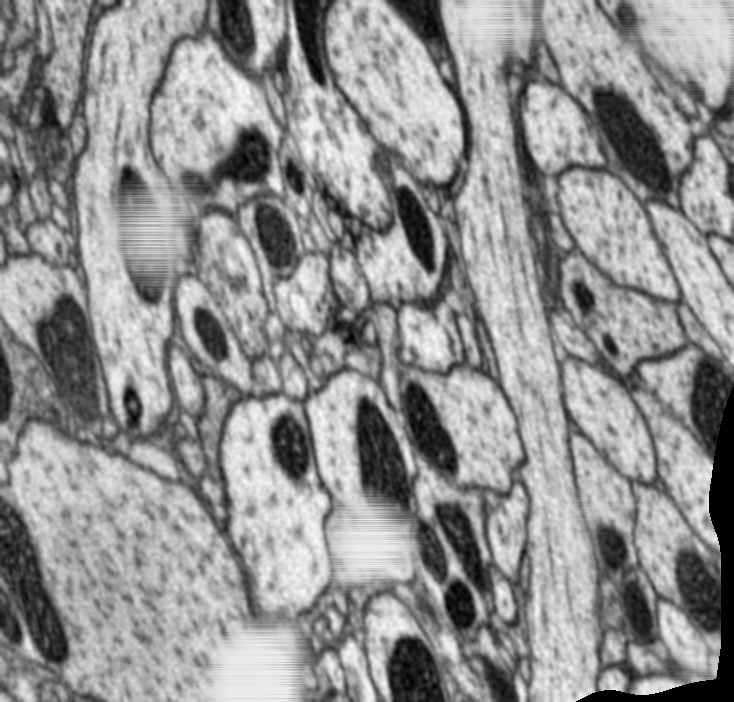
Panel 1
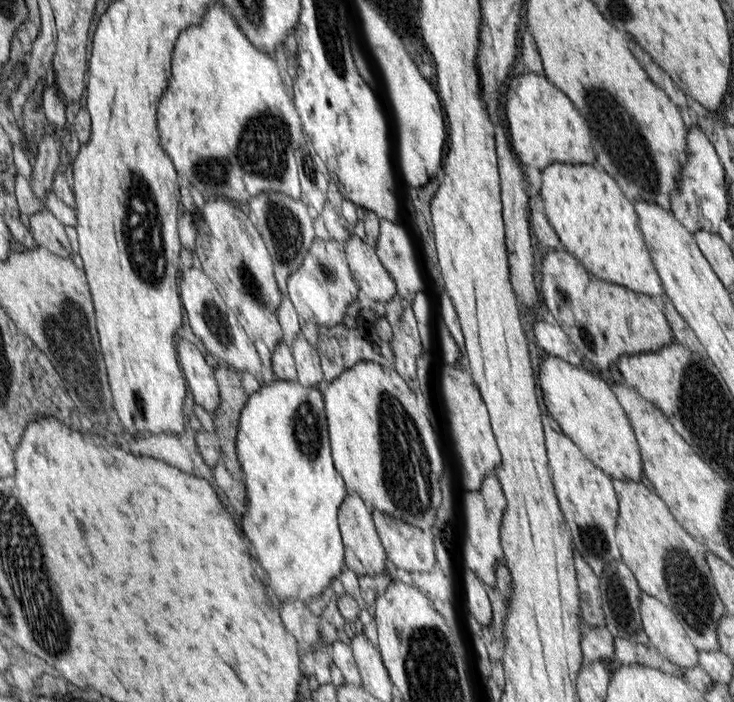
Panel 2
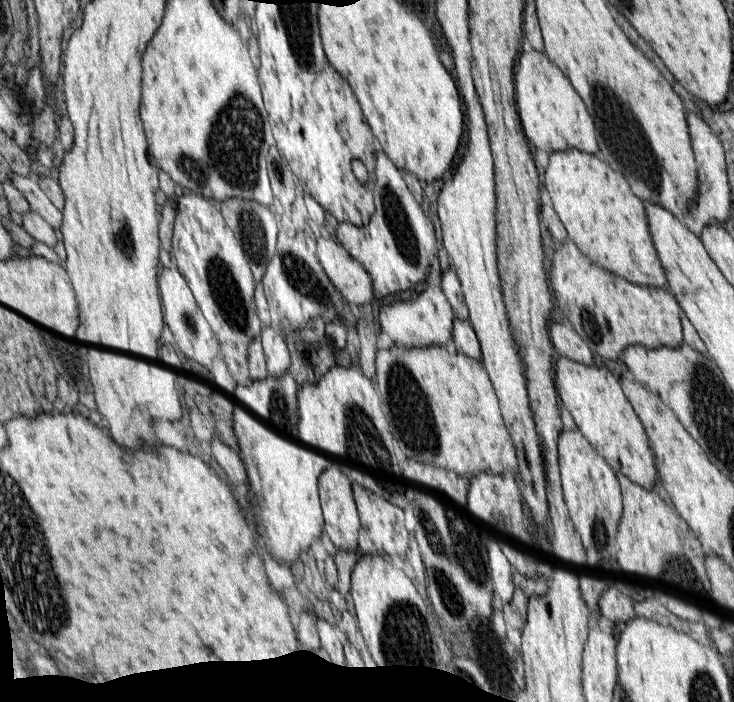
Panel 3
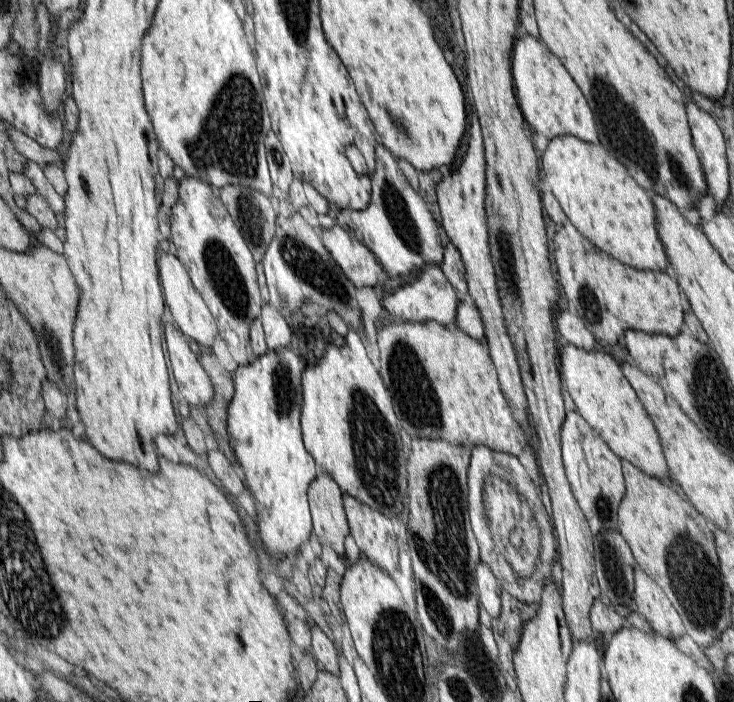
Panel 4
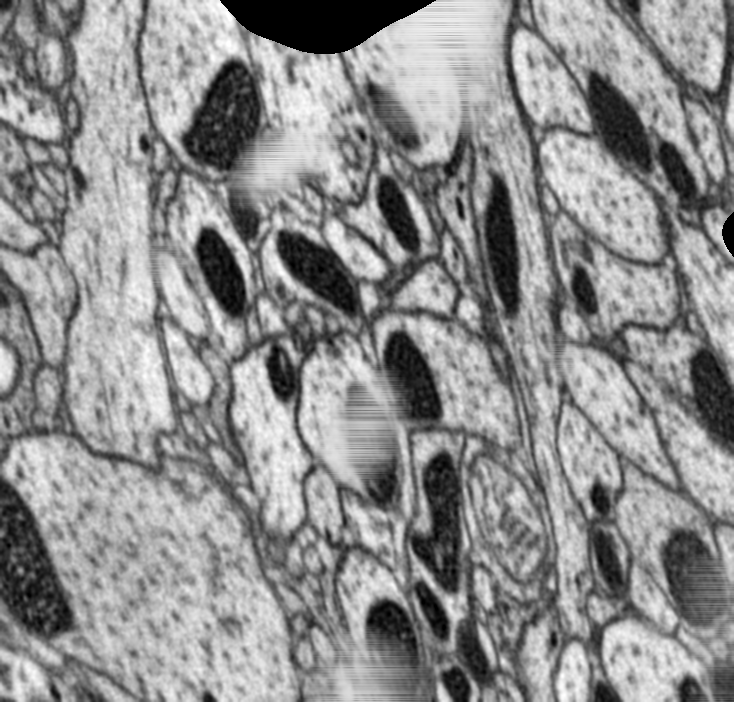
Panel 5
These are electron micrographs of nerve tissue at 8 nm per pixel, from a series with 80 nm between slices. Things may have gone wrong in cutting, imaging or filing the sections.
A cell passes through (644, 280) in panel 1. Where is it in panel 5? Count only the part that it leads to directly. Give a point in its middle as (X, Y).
(592, 188)

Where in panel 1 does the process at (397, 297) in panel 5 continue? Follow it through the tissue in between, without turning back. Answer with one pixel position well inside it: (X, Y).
(430, 338)

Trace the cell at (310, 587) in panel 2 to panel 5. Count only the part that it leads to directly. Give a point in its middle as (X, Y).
(265, 404)

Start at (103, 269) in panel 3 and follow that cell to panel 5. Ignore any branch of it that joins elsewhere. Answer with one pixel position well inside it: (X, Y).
(119, 392)

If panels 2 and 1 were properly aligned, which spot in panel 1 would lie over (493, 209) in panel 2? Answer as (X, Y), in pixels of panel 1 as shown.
(510, 206)

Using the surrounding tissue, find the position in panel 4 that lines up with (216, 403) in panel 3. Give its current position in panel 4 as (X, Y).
(210, 418)

